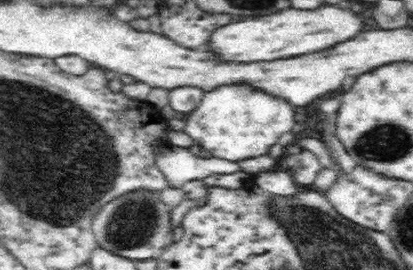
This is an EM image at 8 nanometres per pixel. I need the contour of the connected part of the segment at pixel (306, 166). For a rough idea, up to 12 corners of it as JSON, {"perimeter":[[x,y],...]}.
{"perimeter":[[284,154],[276,169],[312,187],[322,169],[315,154]]}

